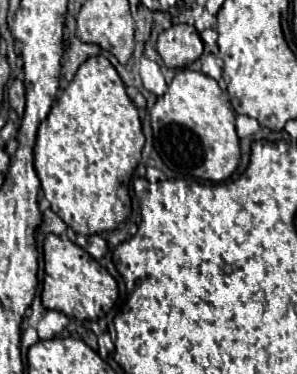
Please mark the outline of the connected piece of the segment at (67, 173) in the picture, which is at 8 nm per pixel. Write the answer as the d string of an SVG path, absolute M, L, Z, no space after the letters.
M103 55L89 57L85 63L81 63L73 81L61 93L59 101L51 109L47 121L41 123L37 133L35 169L39 175L43 195L51 203L51 209L75 233L81 235L93 235L93 233L105 233L117 229L131 213L129 181L141 161L143 143L145 137L141 131L137 107L127 97L125 85L119 79L115 67Z

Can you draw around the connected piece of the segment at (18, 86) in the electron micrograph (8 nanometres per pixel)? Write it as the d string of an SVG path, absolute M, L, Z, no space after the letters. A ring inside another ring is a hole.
M15 79L9 87L9 105L17 111L17 113L23 113L25 109L25 87L23 87L23 81L21 79Z

